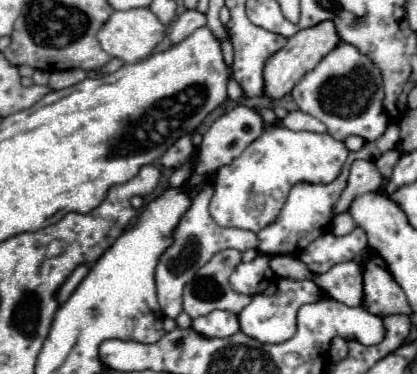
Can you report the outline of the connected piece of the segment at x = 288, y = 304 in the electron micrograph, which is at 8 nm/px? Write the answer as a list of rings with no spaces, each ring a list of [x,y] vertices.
[[[281,278],[281,280],[273,282],[265,292],[255,294],[253,302],[239,312],[241,332],[263,344],[285,342],[295,334],[297,308],[301,308],[303,304],[309,304],[309,302],[317,302],[319,298],[321,298],[321,290],[311,280],[297,282],[297,280]]]

